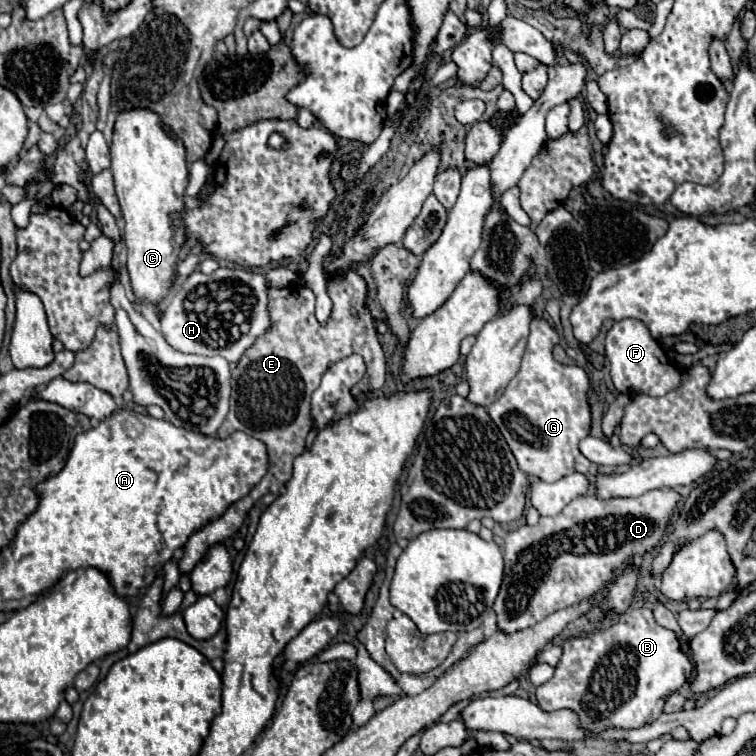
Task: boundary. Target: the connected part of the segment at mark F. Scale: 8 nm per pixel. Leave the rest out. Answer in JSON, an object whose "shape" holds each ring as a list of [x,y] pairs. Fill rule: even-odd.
{"shape":[[[625,318],[615,322],[605,338],[605,356],[611,364],[611,378],[619,392],[659,397],[679,386],[679,370],[671,364],[661,344],[651,338],[641,320]]]}

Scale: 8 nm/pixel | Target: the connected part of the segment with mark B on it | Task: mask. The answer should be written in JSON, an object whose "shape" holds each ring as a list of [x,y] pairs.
{"shape":[[[627,610],[619,616],[617,624],[595,634],[563,642],[563,656],[555,666],[553,678],[537,688],[537,704],[545,712],[555,712],[563,708],[573,710],[575,714],[579,714],[583,730],[591,730],[591,736],[609,728],[641,728],[659,718],[667,696],[687,682],[691,670],[693,666],[689,658],[681,652],[677,636],[671,630],[659,626],[653,620],[651,610]]]}

